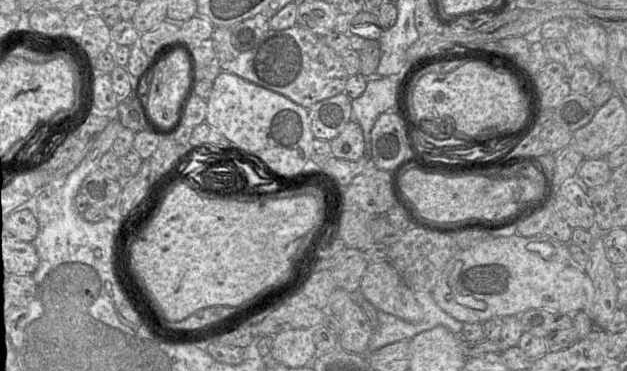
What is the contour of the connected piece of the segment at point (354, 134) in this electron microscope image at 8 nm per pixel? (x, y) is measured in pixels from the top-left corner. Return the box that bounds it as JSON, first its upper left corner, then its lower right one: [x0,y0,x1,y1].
[329,121,363,161]

